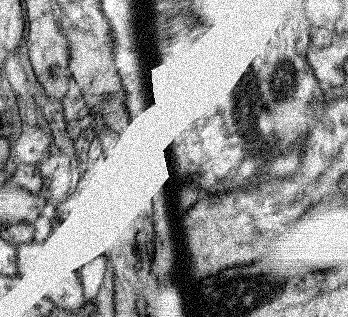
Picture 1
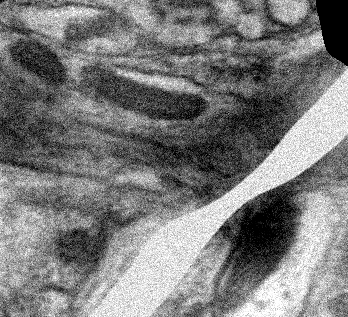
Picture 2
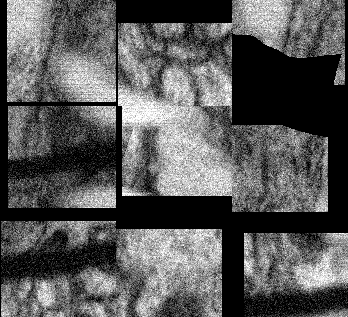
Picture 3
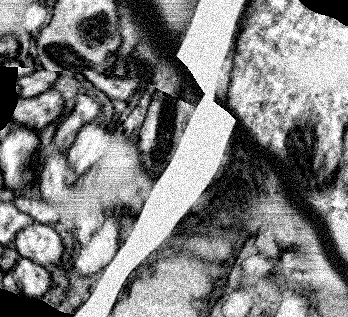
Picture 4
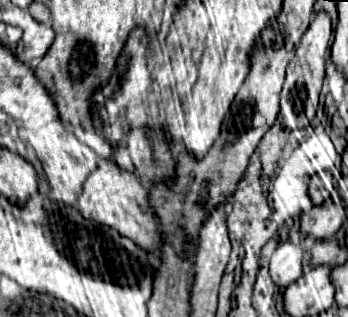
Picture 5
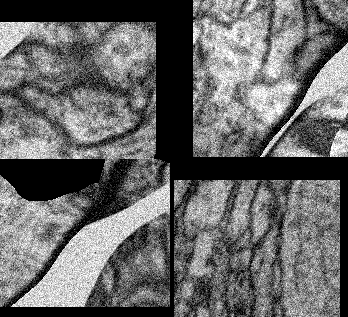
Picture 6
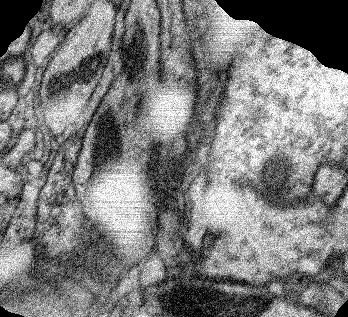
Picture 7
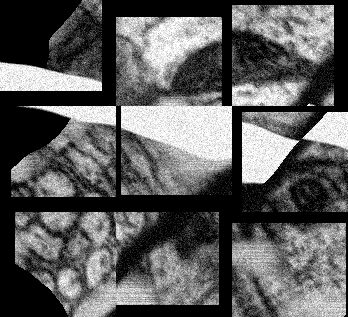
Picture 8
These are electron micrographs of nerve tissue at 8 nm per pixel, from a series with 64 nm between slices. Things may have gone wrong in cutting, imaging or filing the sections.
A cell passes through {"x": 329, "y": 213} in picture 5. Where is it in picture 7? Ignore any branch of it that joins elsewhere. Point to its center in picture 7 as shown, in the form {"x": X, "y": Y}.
{"x": 2, "y": 179}

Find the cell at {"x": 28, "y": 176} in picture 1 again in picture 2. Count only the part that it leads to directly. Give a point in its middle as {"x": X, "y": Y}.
{"x": 180, "y": 14}

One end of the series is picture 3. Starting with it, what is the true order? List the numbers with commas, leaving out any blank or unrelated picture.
3, 4, 7, 2, 8, 5, 1, 6

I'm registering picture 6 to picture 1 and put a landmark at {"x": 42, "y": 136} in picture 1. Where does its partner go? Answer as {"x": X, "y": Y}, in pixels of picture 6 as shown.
{"x": 202, "y": 283}

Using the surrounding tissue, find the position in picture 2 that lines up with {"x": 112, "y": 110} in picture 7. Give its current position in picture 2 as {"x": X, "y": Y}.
{"x": 91, "y": 81}

